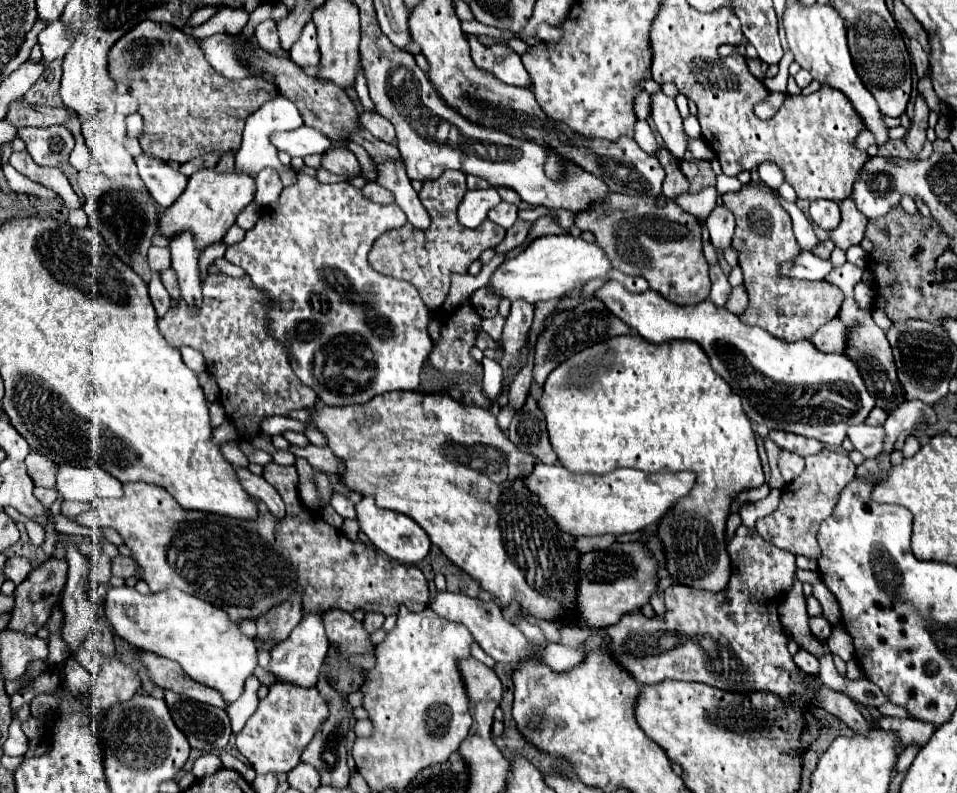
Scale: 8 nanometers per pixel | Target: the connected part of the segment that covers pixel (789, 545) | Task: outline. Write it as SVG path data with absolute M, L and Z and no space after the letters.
M823 450L823 454L807 456L805 470L801 472L801 476L785 484L777 510L757 520L755 526L757 532L777 548L793 552L795 556L801 554L809 560L817 560L821 556L817 544L817 528L825 518L833 514L839 494L853 478L855 478L855 464L851 462L849 456L837 454L837 450Z

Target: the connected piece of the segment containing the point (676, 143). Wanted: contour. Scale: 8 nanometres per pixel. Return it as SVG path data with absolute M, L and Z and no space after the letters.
M663 92L651 94L651 118L653 118L659 134L663 136L665 146L671 150L671 154L677 160L683 160L687 144L683 138L681 114L677 110L675 100Z

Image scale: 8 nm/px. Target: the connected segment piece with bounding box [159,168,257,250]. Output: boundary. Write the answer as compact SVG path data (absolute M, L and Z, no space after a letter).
M201 168L193 176L189 176L187 190L175 200L175 206L163 210L159 214L159 228L169 238L177 232L191 230L199 242L199 250L207 244L223 240L225 232L235 224L237 214L255 198L255 176L237 172L217 172L217 168Z

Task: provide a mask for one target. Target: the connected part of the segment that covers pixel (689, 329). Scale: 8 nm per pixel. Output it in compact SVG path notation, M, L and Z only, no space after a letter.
M613 280L605 282L595 296L603 298L615 316L653 344L677 338L695 340L709 356L713 370L741 398L743 410L753 424L817 438L829 446L841 446L847 438L847 428L863 424L875 406L859 366L843 352L825 354L811 340L787 342L775 338L763 328L741 324L733 312L715 306L711 300L677 306L653 290L631 294Z

